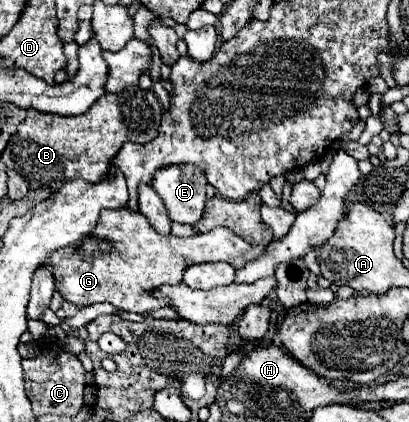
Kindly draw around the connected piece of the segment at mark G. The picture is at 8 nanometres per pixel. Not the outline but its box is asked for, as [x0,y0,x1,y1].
[50,208,264,314]

